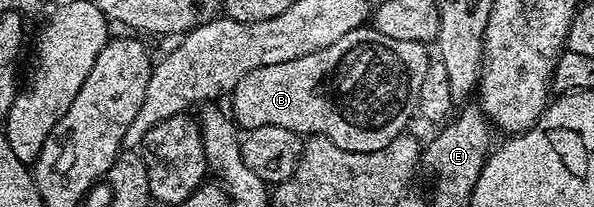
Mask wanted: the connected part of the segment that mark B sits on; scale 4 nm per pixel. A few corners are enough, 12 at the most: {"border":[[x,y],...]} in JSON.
{"border":[[372,26],[243,74],[231,115],[383,150],[431,61]]}

